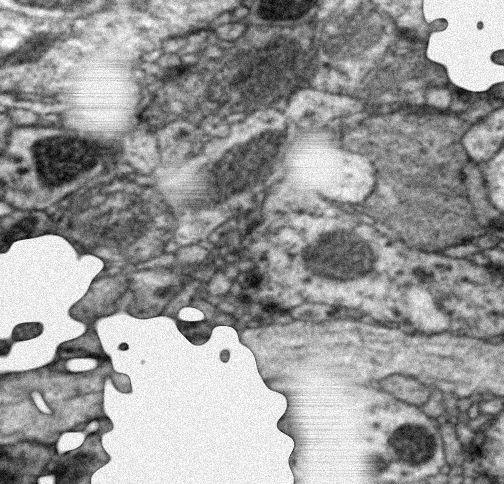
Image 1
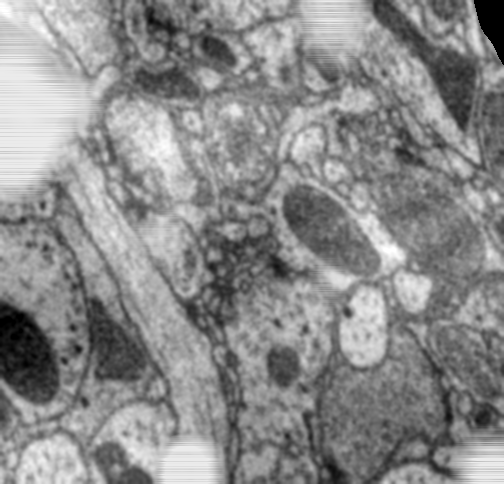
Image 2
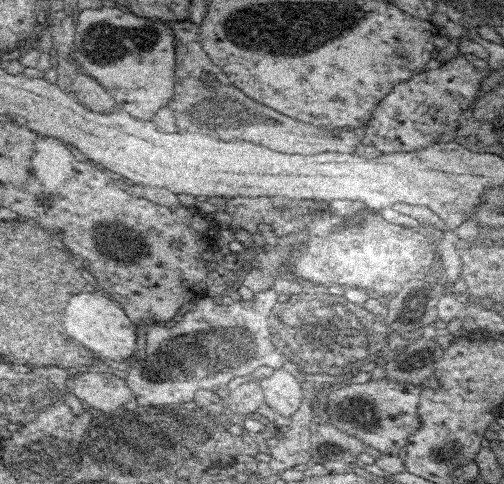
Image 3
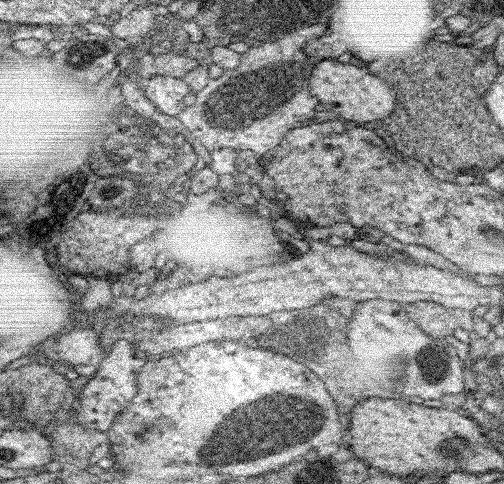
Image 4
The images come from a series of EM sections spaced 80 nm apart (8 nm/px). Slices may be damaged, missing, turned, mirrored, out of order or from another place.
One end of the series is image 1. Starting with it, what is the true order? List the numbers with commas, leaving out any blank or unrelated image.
1, 3, 2, 4

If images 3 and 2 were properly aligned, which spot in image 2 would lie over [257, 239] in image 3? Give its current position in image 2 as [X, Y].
[199, 251]

